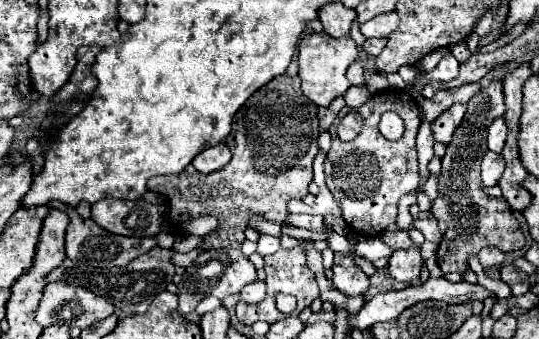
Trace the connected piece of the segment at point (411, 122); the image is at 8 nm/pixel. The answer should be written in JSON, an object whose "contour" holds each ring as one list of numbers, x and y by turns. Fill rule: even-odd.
{"contour":[[389,89,385,93,379,93,379,95,373,95,365,105,361,105,355,111,359,111,363,115,365,123,363,123,361,133,353,141,345,143,345,141,341,141,337,137,338,116,329,127,331,149,329,149,327,159,325,159,325,179,327,179,327,187,333,193,335,201,341,205,345,221,357,233,361,233,365,237,373,237,373,235,383,233,391,223,395,223,399,199,405,193,415,191,419,187,419,161,417,161,417,149,415,149,415,135,417,135,417,129,421,125,421,119,419,119,421,113,419,113,417,101,411,99,411,95,407,95,407,91,395,91,395,89],[385,111,395,111,405,121,405,133,397,141,387,141,381,135,381,131,379,131,379,119,381,119,381,115]]}

